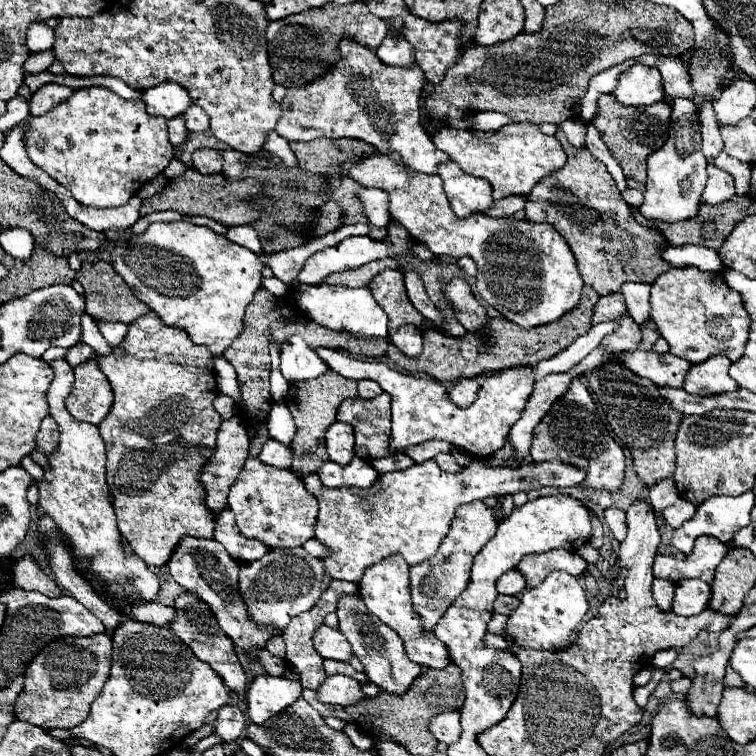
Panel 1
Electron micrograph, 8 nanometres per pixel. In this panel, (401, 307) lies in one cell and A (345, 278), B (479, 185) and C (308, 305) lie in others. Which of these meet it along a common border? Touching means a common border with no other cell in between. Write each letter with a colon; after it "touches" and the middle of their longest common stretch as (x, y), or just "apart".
A: touches (380, 273)
B: apart
C: touches (381, 308)

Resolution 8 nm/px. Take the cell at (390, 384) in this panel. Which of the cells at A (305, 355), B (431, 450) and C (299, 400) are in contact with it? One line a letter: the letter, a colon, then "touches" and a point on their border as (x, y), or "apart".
A: touches (324, 360)
B: touches (429, 440)
C: touches (344, 375)

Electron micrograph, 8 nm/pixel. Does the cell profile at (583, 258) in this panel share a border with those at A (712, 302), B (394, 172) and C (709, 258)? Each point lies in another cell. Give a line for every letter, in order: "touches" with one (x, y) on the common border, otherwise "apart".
A: touches (662, 273)
B: touches (565, 241)
C: touches (662, 257)

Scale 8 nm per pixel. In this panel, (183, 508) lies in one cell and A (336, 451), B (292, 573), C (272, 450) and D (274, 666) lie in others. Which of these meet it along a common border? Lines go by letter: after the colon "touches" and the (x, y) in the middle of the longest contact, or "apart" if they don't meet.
A: apart
B: apart
C: apart
D: apart

